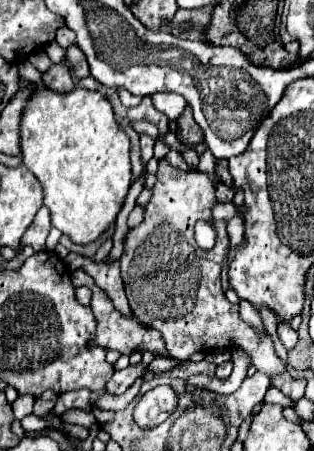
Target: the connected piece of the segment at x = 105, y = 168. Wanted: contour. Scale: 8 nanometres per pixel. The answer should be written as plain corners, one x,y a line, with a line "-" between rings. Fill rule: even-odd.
36,86
32,92
30,92
30,100
22,112
22,120
20,120
20,150
22,150
22,162
24,166
40,180
42,188
44,188
44,206
50,210
50,218
52,218
52,226
56,226
62,234
70,236
72,242
76,244
90,244
94,242
110,224
114,224
122,204
124,204
124,198
130,190
130,140
128,136
122,132
120,124
116,122
114,118
114,110
112,110
112,104
106,96
102,96
100,92
96,90
86,90
86,88
74,88
70,90
68,94
60,94
56,90
50,90
46,86

